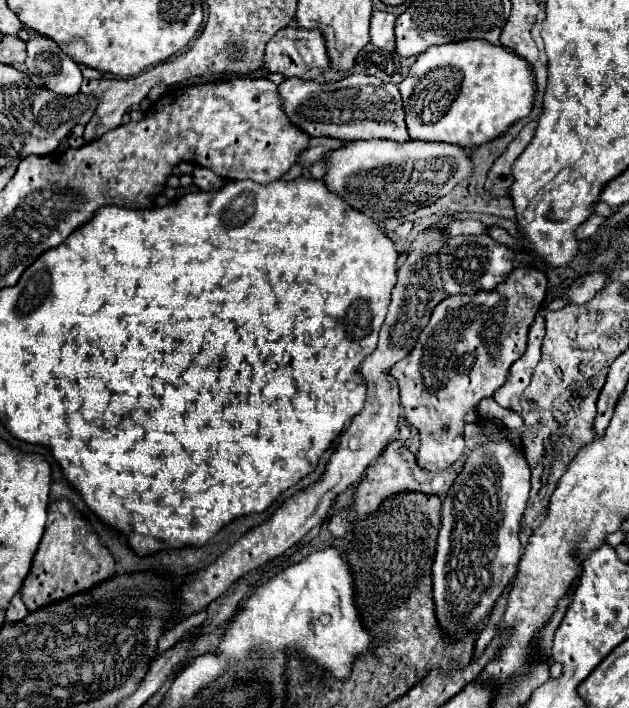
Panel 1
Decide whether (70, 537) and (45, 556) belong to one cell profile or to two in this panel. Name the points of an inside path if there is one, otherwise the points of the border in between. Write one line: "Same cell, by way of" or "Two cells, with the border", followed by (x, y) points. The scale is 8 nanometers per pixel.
Same cell, by way of (56, 544)

